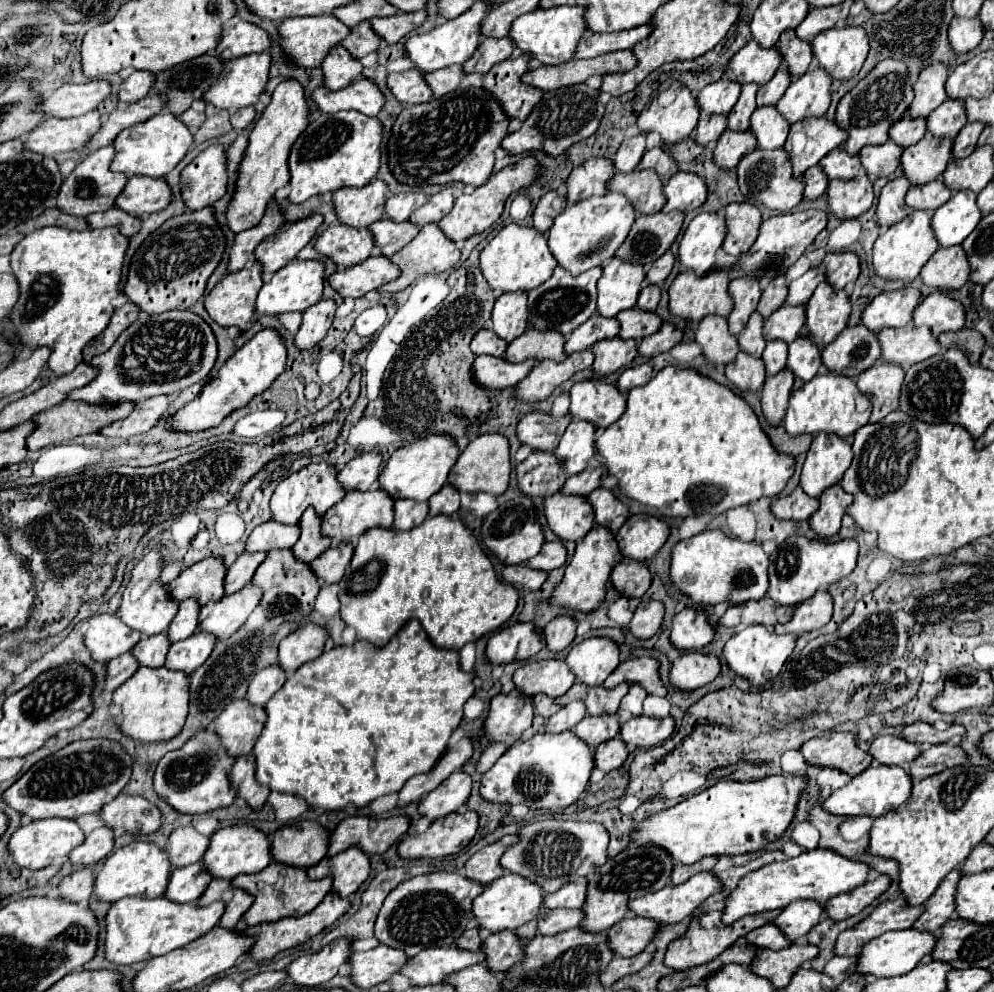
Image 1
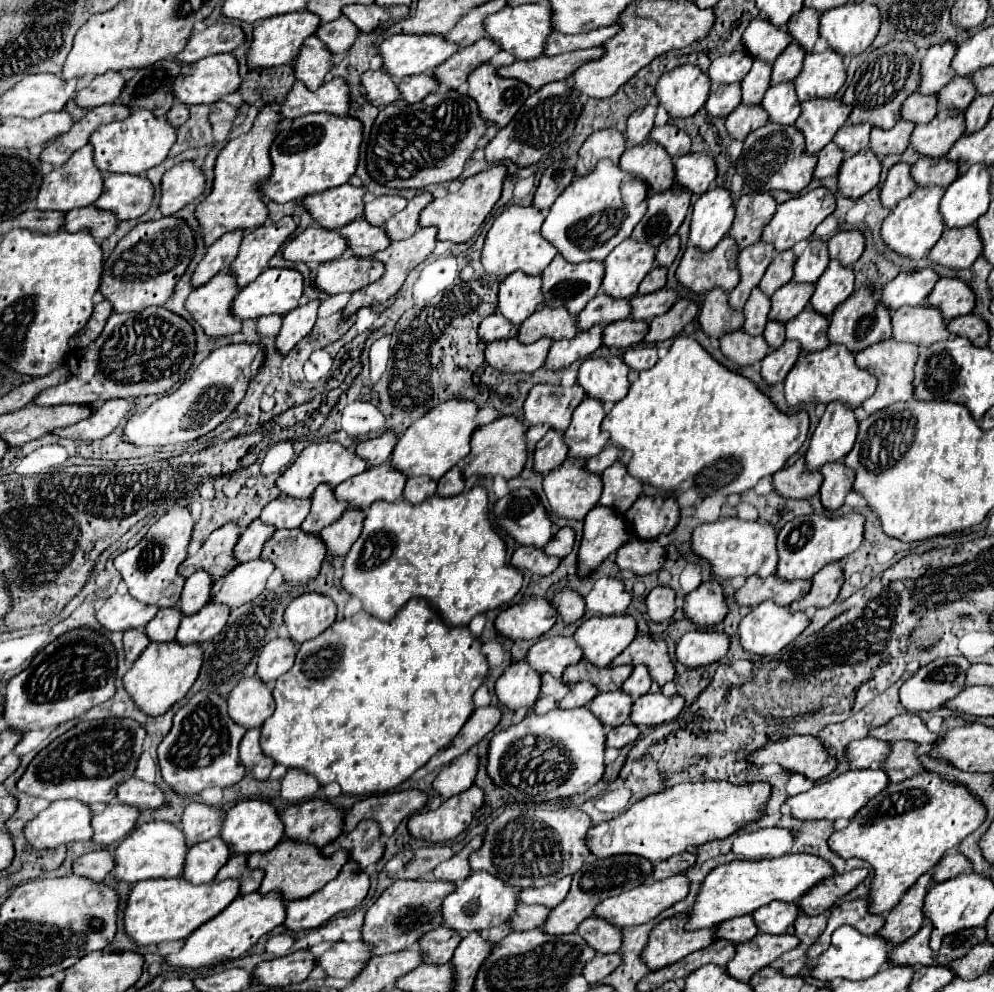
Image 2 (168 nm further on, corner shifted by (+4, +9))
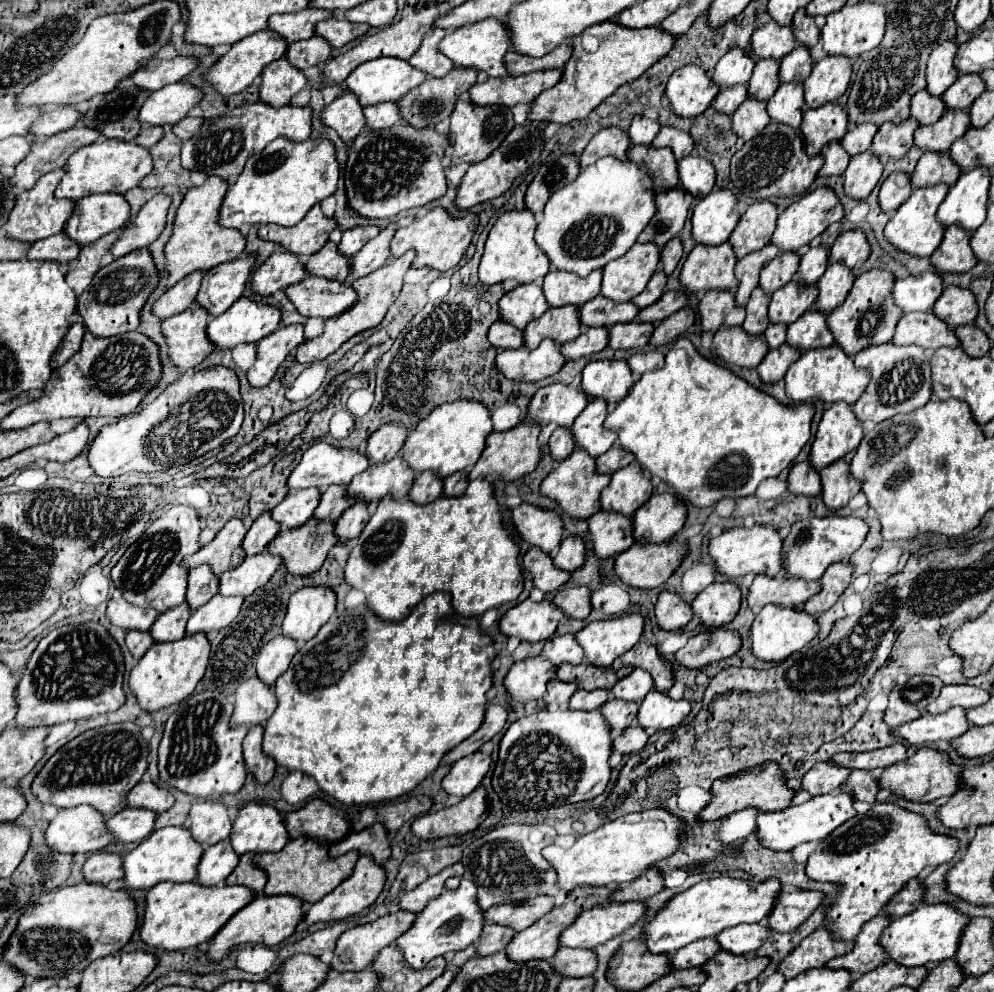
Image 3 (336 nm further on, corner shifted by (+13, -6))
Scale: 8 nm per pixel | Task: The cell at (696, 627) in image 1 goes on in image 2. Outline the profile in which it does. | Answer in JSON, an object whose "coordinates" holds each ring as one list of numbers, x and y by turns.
{"coordinates":[[716,579,702,583,698,589,686,595,684,613,698,627,706,627,706,625,712,627,720,623,728,613,728,605,724,599,724,587]]}

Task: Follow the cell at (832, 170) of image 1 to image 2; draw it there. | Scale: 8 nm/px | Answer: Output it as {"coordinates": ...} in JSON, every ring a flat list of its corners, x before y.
{"coordinates":[[846,123,844,127,838,129,836,137,834,137,834,143,844,149,846,153,854,155,862,149,866,149,870,145,870,131,872,131,872,125,852,125,852,123]]}

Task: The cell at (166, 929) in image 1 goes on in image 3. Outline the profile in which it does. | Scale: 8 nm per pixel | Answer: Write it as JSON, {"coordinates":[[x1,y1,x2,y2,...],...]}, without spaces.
{"coordinates":[[159,882,147,890,145,896,145,914,143,924,139,930,141,940,157,950,157,948,173,948,185,950,195,948,207,942,237,910,247,906,253,900,253,892,245,886,213,886,205,888,195,882,173,884,173,882]]}

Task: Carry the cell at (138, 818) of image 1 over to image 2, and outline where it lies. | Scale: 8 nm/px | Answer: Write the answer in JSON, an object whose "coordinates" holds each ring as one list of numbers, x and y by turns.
{"coordinates":[[132,777,124,781,118,787,118,801,120,803,130,803,136,807,160,807,164,803,164,791,158,789,154,783,146,783,138,777]]}

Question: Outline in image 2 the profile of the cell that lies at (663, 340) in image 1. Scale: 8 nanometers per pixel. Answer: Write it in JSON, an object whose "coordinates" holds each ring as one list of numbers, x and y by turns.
{"coordinates":[[678,299,672,309,650,321,650,331,644,337,646,343,660,343,676,337,698,313,698,305,692,299]]}

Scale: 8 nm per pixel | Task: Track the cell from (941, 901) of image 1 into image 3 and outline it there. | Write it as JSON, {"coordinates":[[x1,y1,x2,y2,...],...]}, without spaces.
{"coordinates":[[879,914,873,920,869,920,863,926,861,934,857,936,855,948,845,956,837,956,837,958,829,960,827,966,831,966,831,968,843,966,857,974,865,974,865,972,881,966,887,960,885,948,881,946,881,936,889,924,891,924,891,918,887,914]]}

